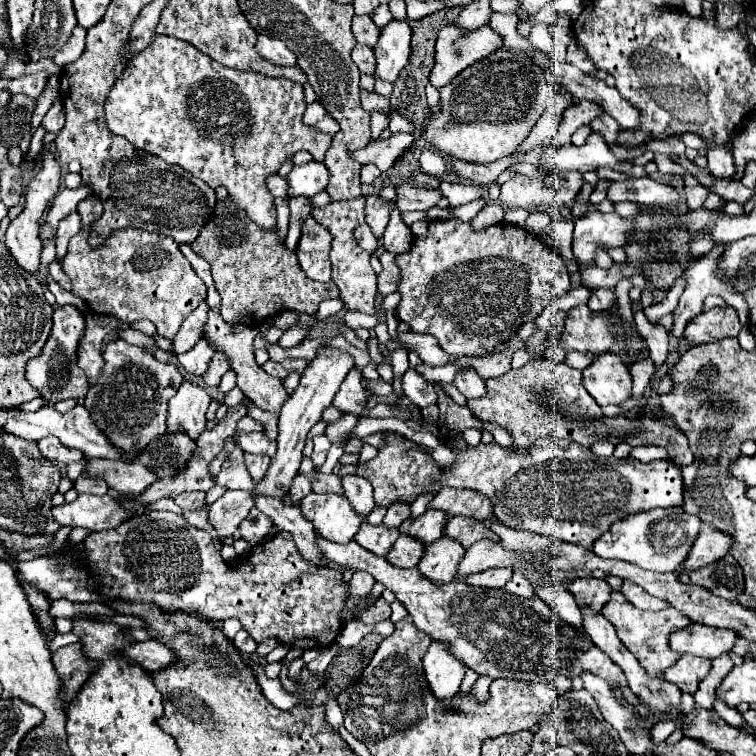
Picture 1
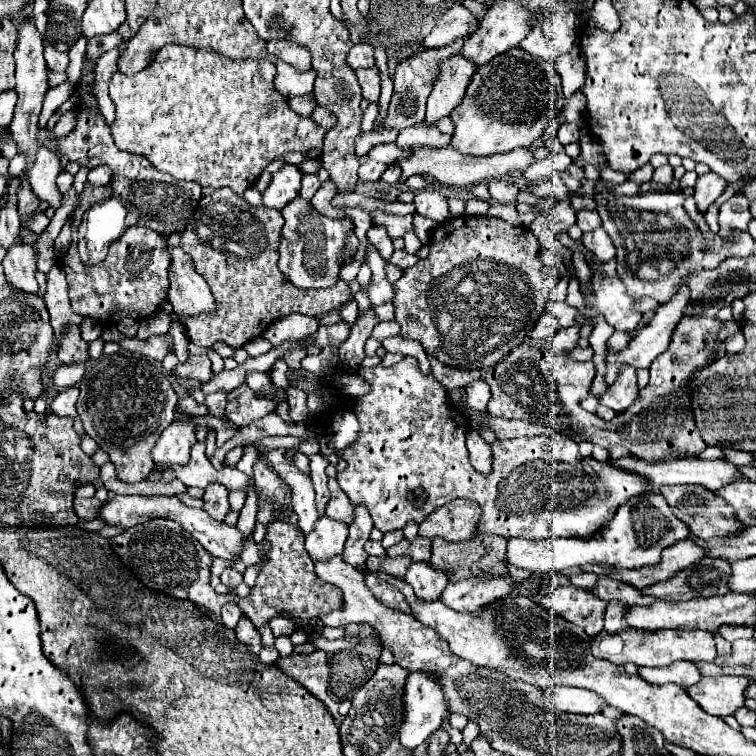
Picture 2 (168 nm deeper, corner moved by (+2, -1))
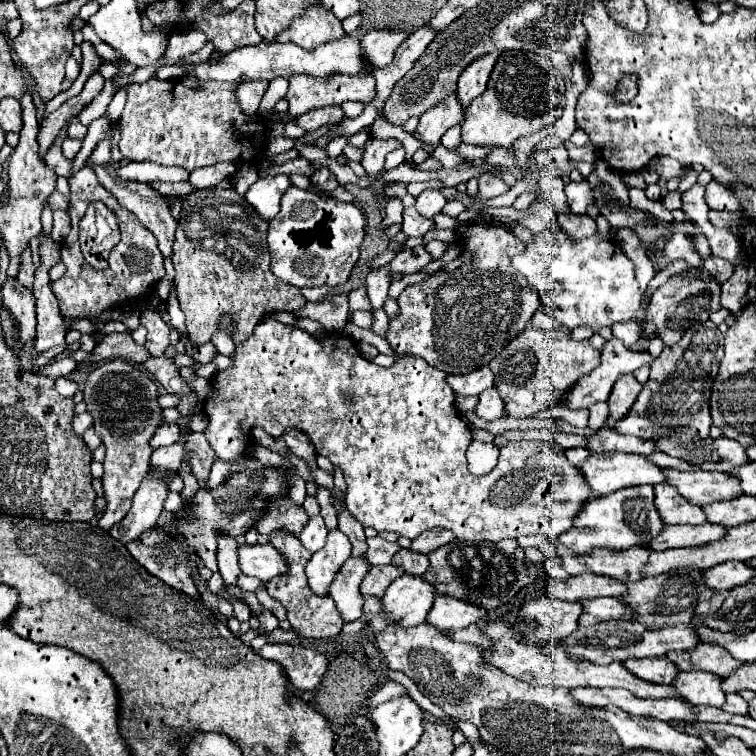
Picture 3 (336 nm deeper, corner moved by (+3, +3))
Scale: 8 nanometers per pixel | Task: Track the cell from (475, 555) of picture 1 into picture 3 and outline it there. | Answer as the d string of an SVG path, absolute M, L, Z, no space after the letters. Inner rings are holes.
M650 484L622 488L606 496L588 498L582 510L574 516L574 524L568 532L560 534L560 542L572 548L572 552L590 552L592 548L624 550L630 546L648 544L662 528L662 520L654 506L654 488Z

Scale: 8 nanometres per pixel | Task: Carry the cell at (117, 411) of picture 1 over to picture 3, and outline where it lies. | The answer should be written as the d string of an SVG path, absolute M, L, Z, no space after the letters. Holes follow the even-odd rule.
M124 360L104 362L96 370L90 372L88 382L84 386L84 400L88 404L88 412L94 418L94 428L102 436L102 444L106 446L106 460L104 460L104 498L106 498L106 512L98 520L98 526L108 532L114 524L118 524L130 510L132 498L150 468L150 438L154 436L156 428L160 426L160 412L158 406L158 386L144 372L142 364L128 364Z

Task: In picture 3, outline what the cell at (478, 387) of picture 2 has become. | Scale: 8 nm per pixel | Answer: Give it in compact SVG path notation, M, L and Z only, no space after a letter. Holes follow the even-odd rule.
M490 388L488 392L482 392L480 396L480 402L476 406L476 414L484 420L498 420L504 416L504 402L498 394L496 388Z

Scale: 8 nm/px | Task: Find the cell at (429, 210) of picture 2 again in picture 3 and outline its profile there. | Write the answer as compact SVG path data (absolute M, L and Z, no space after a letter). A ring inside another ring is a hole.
M424 190L416 198L416 210L426 218L434 218L436 214L440 214L444 204L446 204L446 198L440 190Z

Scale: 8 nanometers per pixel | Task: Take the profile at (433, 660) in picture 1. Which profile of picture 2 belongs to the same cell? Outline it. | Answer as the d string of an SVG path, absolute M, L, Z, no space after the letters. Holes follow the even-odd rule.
M419 670L409 674L409 680L405 684L403 700L405 700L405 722L401 726L401 736L399 738L401 738L401 744L405 748L413 750L419 744L423 744L427 740L427 736L441 726L443 718L449 714L447 712L449 706L447 706L445 694L441 690L441 680L433 672L419 672Z

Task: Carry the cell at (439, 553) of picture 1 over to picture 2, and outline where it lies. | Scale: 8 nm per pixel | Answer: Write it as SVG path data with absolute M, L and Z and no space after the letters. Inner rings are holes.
M413 562L403 580L409 580L417 598L423 600L437 600L449 584L449 576L439 568L433 568L429 562Z

